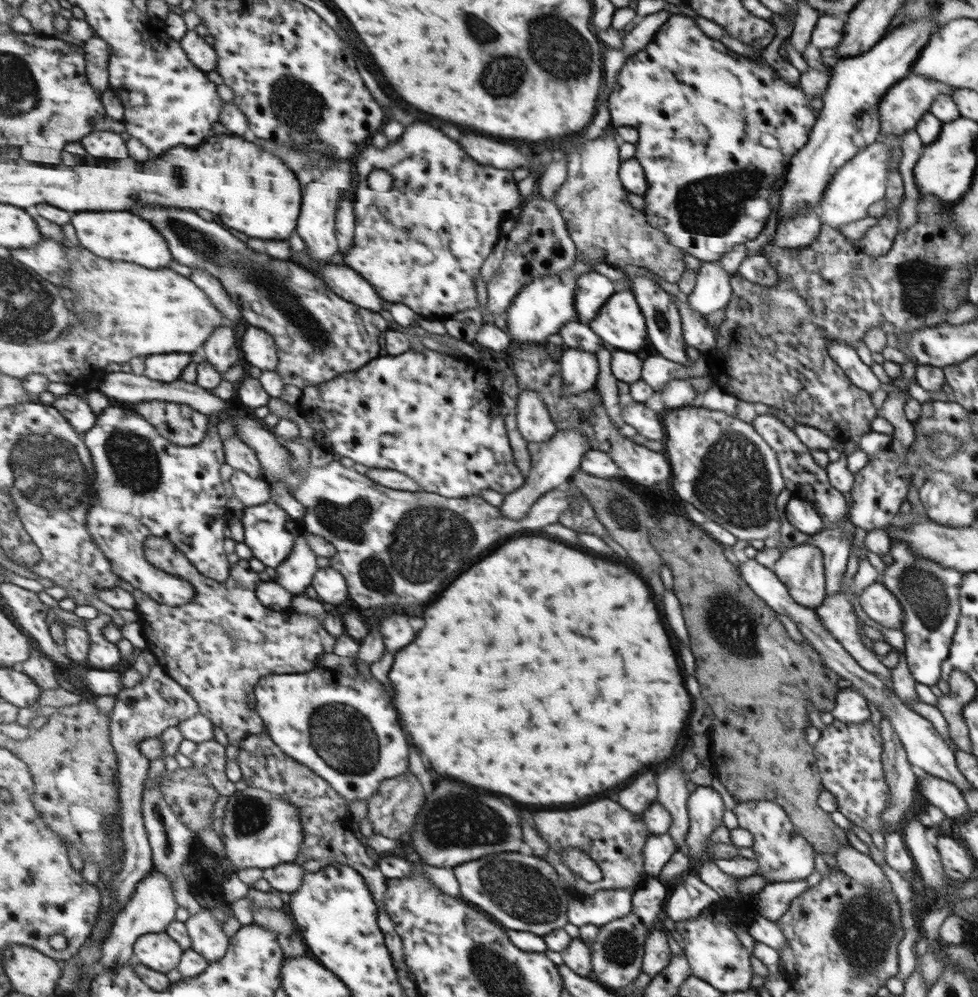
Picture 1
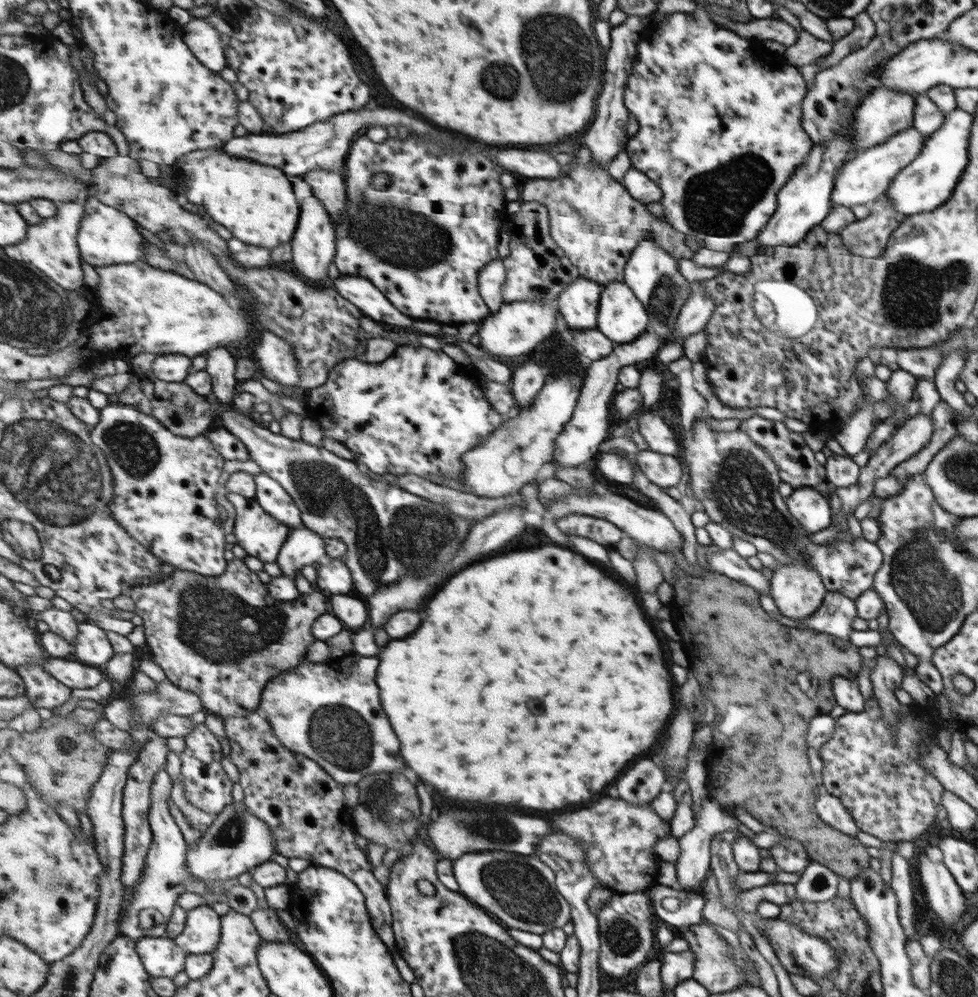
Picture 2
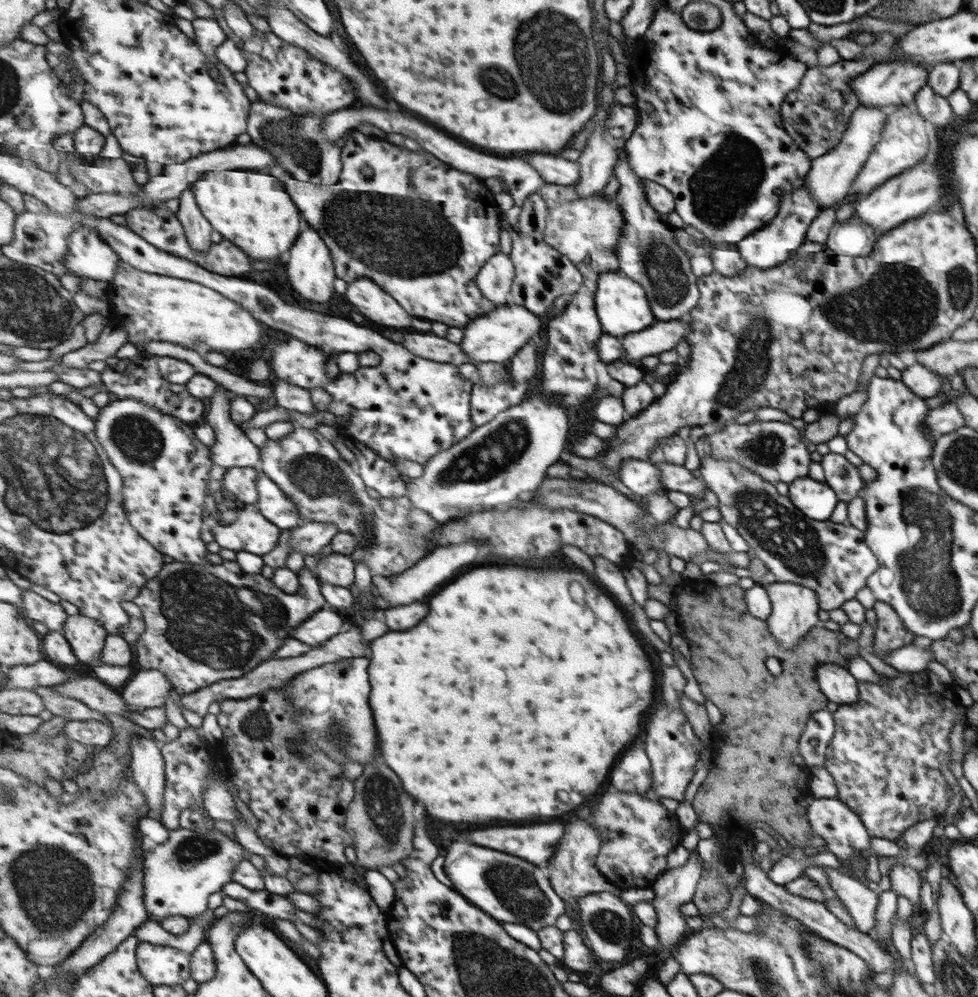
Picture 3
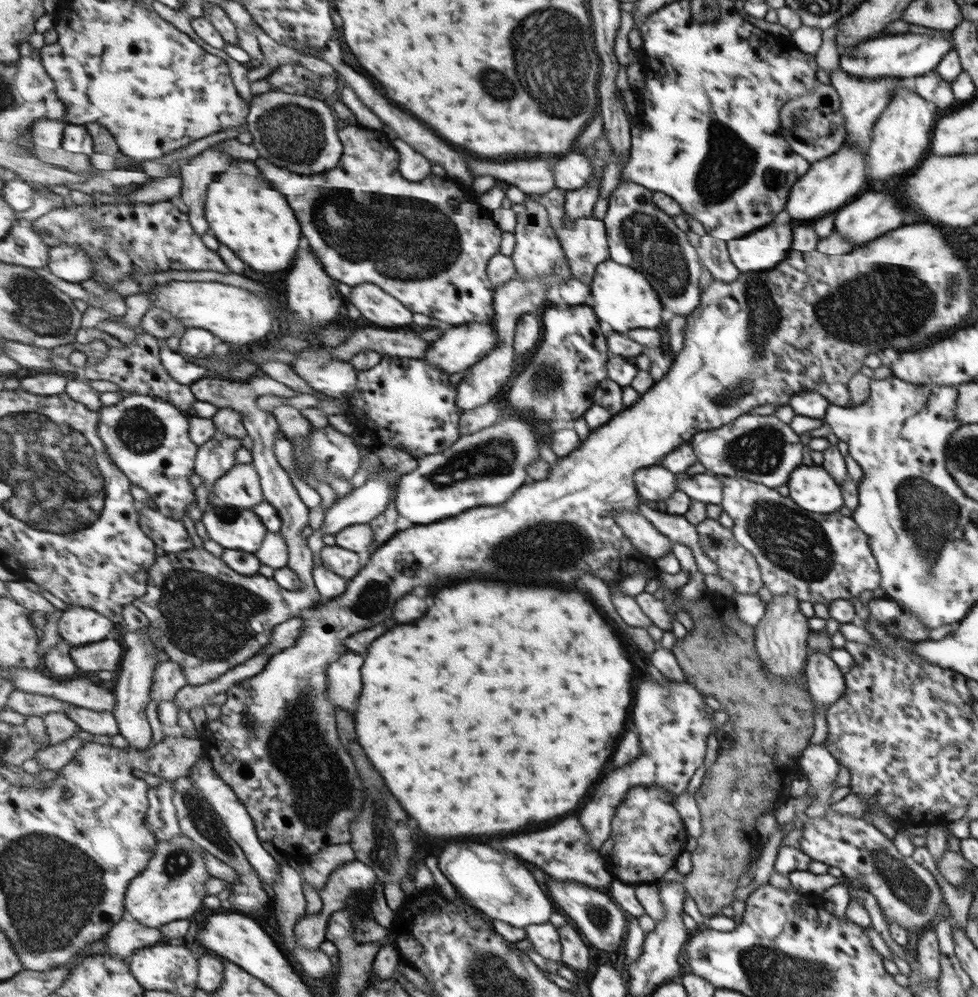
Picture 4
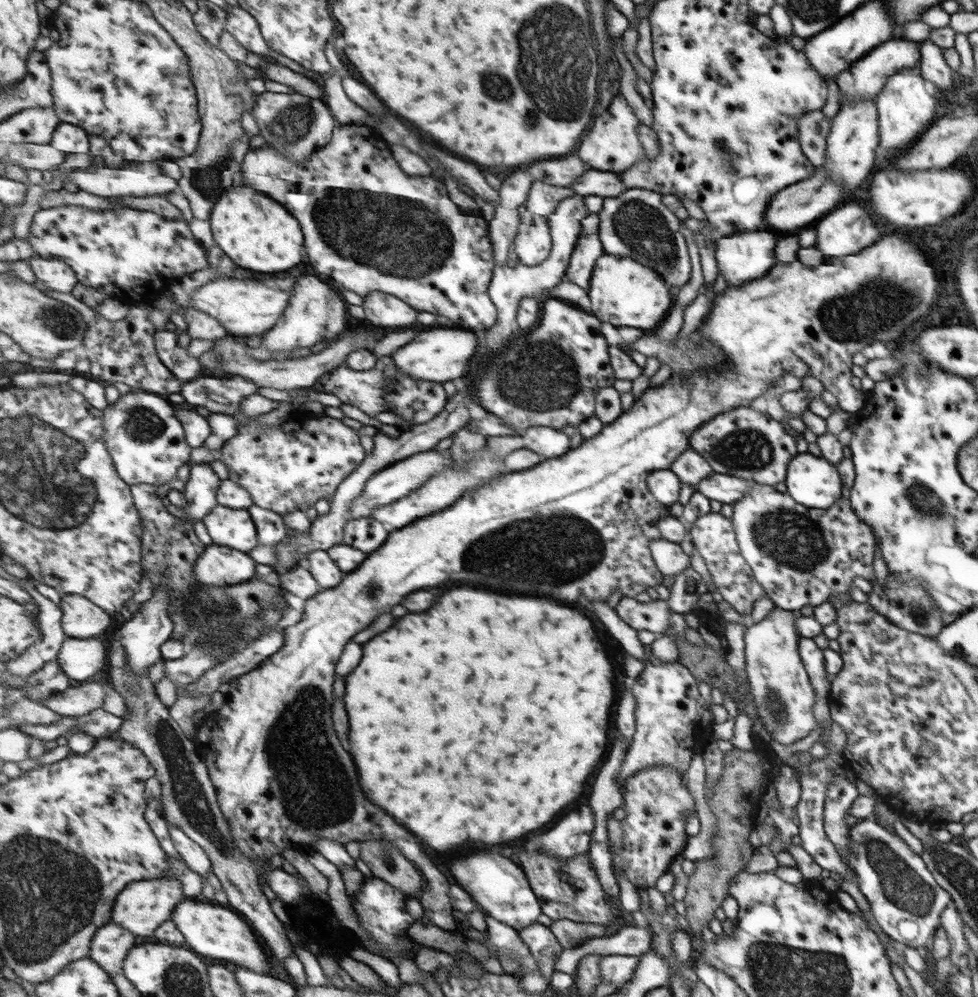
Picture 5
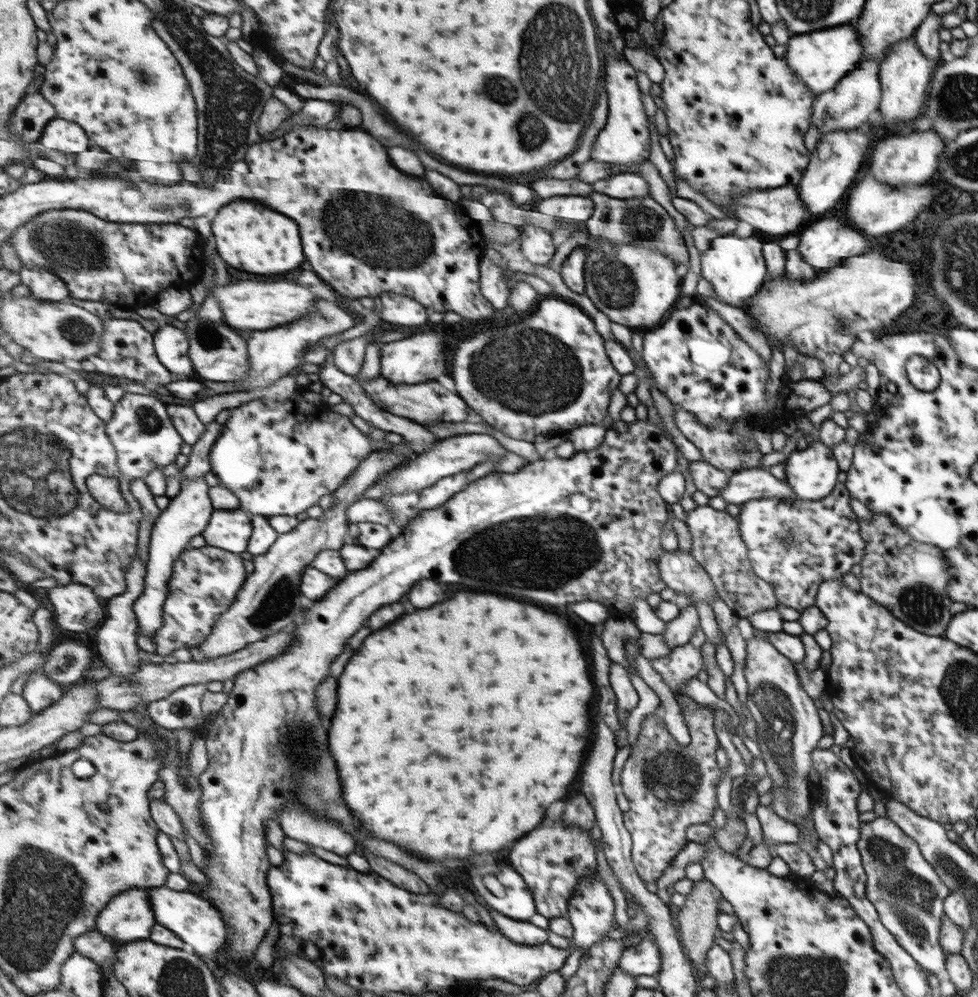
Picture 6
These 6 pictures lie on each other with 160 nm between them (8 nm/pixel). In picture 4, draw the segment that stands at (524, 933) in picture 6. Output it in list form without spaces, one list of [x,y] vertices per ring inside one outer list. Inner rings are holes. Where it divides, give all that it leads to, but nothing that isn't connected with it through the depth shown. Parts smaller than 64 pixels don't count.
[[[545,922],[533,924],[527,927],[526,931],[528,932],[528,940],[537,953],[554,961],[559,967],[563,965],[563,945],[557,926],[553,926],[551,922]]]

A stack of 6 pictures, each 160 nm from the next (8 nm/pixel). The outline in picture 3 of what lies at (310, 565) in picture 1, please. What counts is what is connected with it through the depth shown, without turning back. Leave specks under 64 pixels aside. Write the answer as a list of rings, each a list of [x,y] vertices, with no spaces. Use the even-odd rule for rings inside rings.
[[[306,521],[292,530],[289,543],[291,553],[299,552],[305,556],[319,557],[321,550],[329,546],[339,532],[336,524]]]

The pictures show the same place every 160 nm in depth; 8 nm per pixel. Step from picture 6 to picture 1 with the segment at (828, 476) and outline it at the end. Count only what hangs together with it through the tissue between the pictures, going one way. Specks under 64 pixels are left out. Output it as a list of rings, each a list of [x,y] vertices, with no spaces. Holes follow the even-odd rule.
[[[791,497],[783,507],[785,524],[792,526],[795,530],[813,535],[824,528],[823,520],[820,519],[812,501]]]

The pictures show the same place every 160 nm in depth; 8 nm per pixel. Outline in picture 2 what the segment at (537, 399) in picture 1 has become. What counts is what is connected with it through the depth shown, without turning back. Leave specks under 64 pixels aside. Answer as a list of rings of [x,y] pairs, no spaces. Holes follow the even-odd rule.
[[[513,362],[514,377],[512,378],[512,390],[515,395],[517,408],[523,409],[525,406],[531,406],[535,397],[543,390],[545,386],[545,376],[543,368],[539,364],[523,364],[517,366]]]

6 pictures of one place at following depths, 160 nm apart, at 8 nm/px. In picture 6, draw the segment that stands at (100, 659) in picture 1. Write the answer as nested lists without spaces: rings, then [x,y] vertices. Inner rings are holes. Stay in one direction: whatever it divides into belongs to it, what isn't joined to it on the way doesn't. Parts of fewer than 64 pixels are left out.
[[[67,584],[49,589],[56,623],[65,631],[87,632],[105,620],[105,608],[93,589],[83,584]]]

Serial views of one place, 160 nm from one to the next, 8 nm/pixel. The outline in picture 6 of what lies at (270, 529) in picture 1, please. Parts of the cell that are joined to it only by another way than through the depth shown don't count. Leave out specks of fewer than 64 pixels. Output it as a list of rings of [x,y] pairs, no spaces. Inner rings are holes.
[[[215,509],[203,537],[207,545],[241,554],[247,551],[253,531],[252,520],[245,510]]]

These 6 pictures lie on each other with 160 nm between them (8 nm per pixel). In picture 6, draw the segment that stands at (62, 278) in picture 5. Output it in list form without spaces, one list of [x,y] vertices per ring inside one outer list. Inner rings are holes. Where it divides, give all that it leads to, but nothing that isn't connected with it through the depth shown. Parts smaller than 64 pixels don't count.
[[[23,268],[19,272],[22,282],[32,290],[32,296],[40,301],[68,301],[68,284],[57,273],[49,269]]]

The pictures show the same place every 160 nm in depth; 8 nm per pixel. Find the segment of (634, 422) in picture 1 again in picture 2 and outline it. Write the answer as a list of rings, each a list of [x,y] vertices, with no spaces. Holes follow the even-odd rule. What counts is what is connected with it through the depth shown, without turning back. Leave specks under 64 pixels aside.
[[[643,412],[635,415],[637,430],[650,451],[665,453],[678,458],[680,448],[672,428],[662,418]]]

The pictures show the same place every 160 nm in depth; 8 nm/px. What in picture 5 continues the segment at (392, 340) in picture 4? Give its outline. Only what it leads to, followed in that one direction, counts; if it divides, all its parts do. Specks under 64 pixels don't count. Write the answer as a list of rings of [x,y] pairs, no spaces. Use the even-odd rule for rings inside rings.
[[[357,330],[357,332],[349,332],[331,345],[326,345],[318,353],[313,353],[309,357],[301,359],[285,359],[284,361],[266,361],[261,362],[250,352],[253,348],[246,345],[244,340],[237,340],[239,337],[234,335],[227,338],[218,338],[215,340],[215,345],[209,351],[213,351],[215,356],[219,358],[219,370],[234,376],[244,376],[253,380],[258,386],[267,388],[276,388],[277,390],[297,390],[297,388],[311,388],[320,378],[331,369],[335,370],[340,365],[344,365],[347,361],[347,356],[356,350],[375,350],[375,346],[379,344],[379,338],[371,332],[371,330]],[[351,334],[351,336],[349,336]]]

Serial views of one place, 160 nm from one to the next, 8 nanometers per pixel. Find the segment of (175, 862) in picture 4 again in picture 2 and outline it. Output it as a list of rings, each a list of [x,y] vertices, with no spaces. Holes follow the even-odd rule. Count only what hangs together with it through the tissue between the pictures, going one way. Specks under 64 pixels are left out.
[[[245,800],[228,804],[215,817],[206,833],[195,845],[187,843],[187,868],[206,885],[213,880],[237,878],[241,874],[252,873],[258,866],[270,861],[278,854],[276,834],[268,822],[260,819],[248,809]]]

